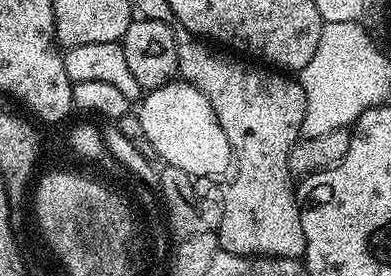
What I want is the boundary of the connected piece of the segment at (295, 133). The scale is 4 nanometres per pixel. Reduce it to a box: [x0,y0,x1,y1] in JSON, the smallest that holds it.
[175,26,307,259]

